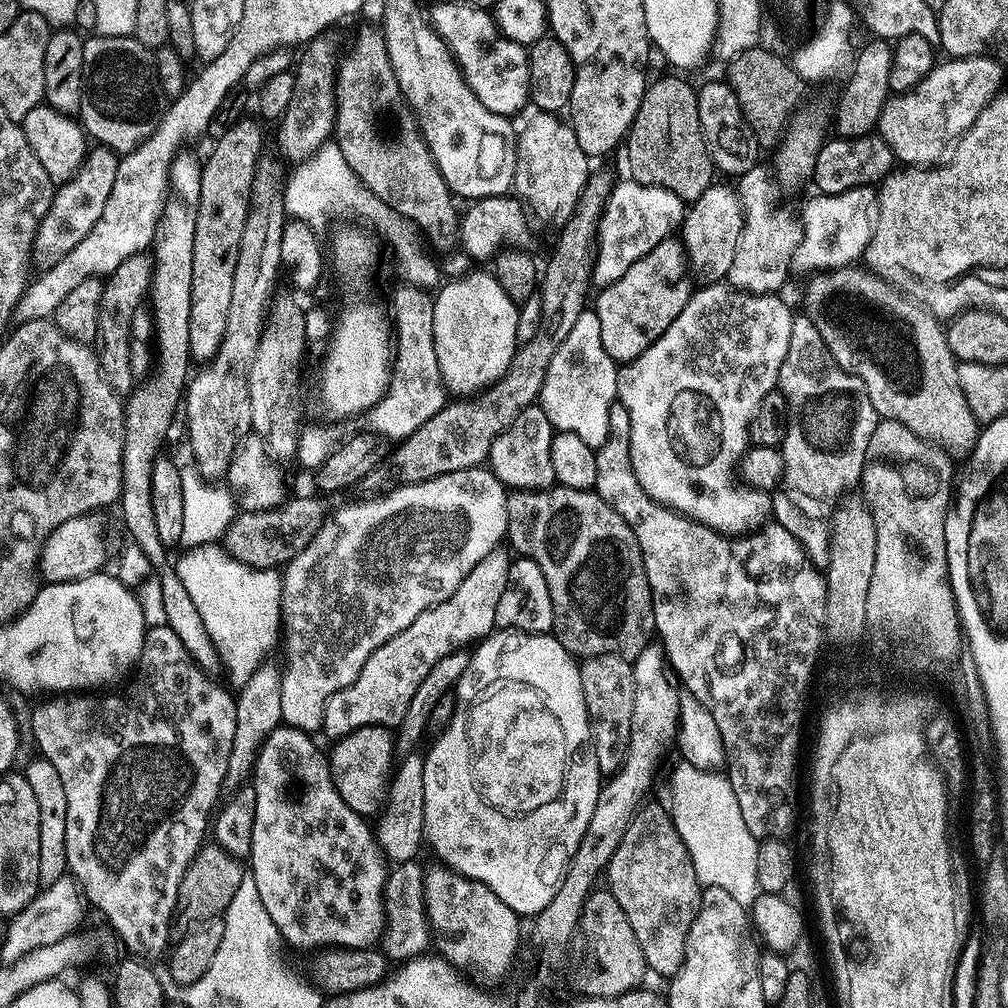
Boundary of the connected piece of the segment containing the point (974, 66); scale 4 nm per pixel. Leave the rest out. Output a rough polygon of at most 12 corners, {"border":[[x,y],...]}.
{"border":[[991,56],[937,63],[893,95],[878,134],[936,166],[1005,87]]}

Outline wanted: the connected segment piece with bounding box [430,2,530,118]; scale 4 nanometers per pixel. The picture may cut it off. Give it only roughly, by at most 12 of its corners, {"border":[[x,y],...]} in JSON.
{"border":[[436,4],[430,23],[478,102],[529,103],[528,48],[489,9]]}

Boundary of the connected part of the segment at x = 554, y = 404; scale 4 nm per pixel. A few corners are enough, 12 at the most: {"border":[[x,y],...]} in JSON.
{"border":[[595,310],[578,314],[540,399],[556,432],[597,449],[617,403]]}

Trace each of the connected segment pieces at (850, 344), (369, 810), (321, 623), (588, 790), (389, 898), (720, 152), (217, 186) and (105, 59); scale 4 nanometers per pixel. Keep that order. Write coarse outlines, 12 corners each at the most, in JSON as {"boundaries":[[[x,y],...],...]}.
{"boundaries":[[[867,266],[803,315],[877,417],[953,457],[978,432],[945,325]],[[362,726],[328,765],[342,802],[375,817],[398,760],[393,729]],[[484,466],[335,509],[283,569],[282,721],[508,534]],[[471,649],[424,838],[521,918],[598,806],[577,657]],[[396,864],[384,883],[382,948],[392,962],[425,955],[434,940],[426,872]],[[727,79],[696,88],[713,165],[738,178],[762,149]],[[237,120],[202,160],[189,354],[226,331],[261,121]],[[89,36],[78,119],[133,152],[166,107],[153,49]]]}

